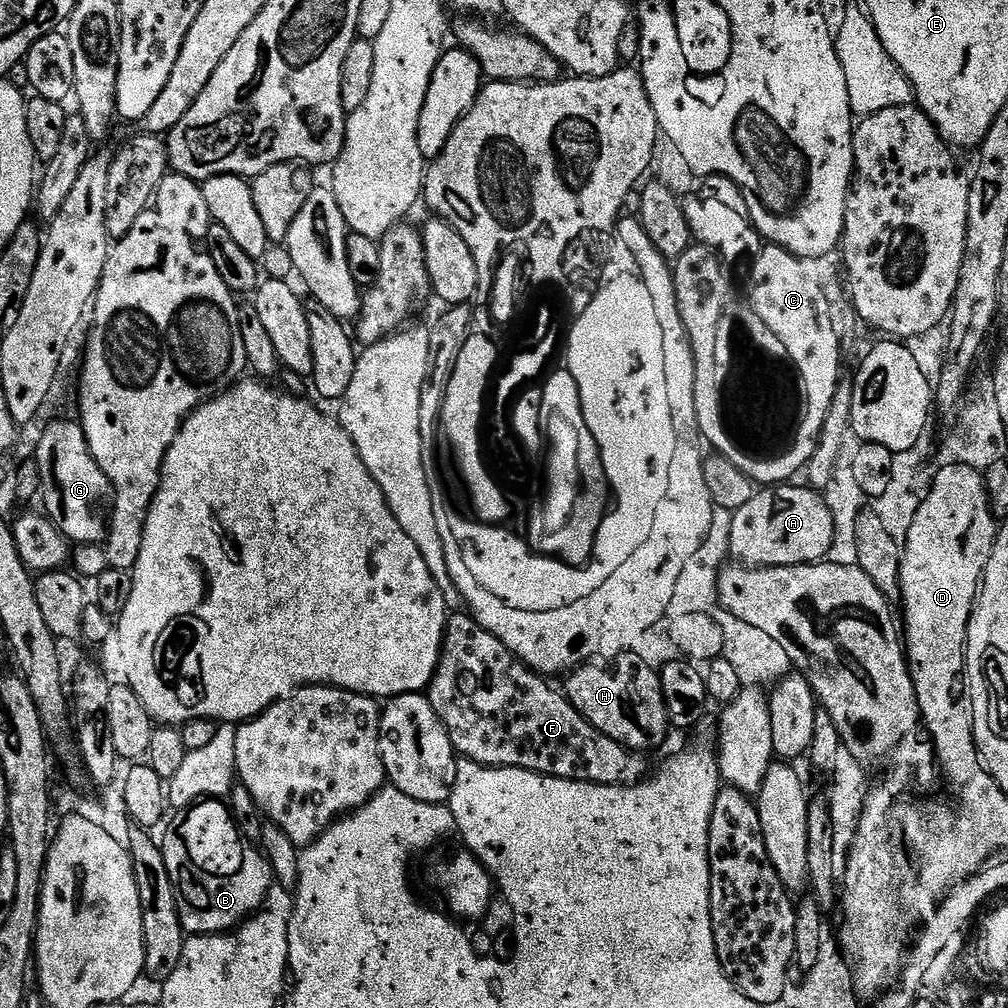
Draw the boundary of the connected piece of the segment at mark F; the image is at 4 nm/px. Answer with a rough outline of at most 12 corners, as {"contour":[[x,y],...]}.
{"contour":[[472,614],[426,689],[465,760],[635,786],[614,742]]}

